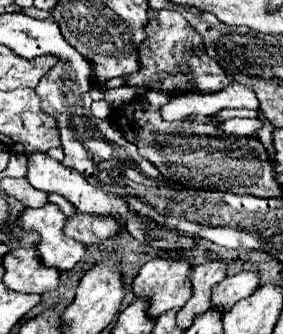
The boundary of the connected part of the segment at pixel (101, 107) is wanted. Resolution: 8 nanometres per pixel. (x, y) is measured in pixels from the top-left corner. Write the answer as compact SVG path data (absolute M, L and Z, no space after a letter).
M104 100L93 101L91 111L96 118L102 118L102 120L108 120L112 116L112 110Z

